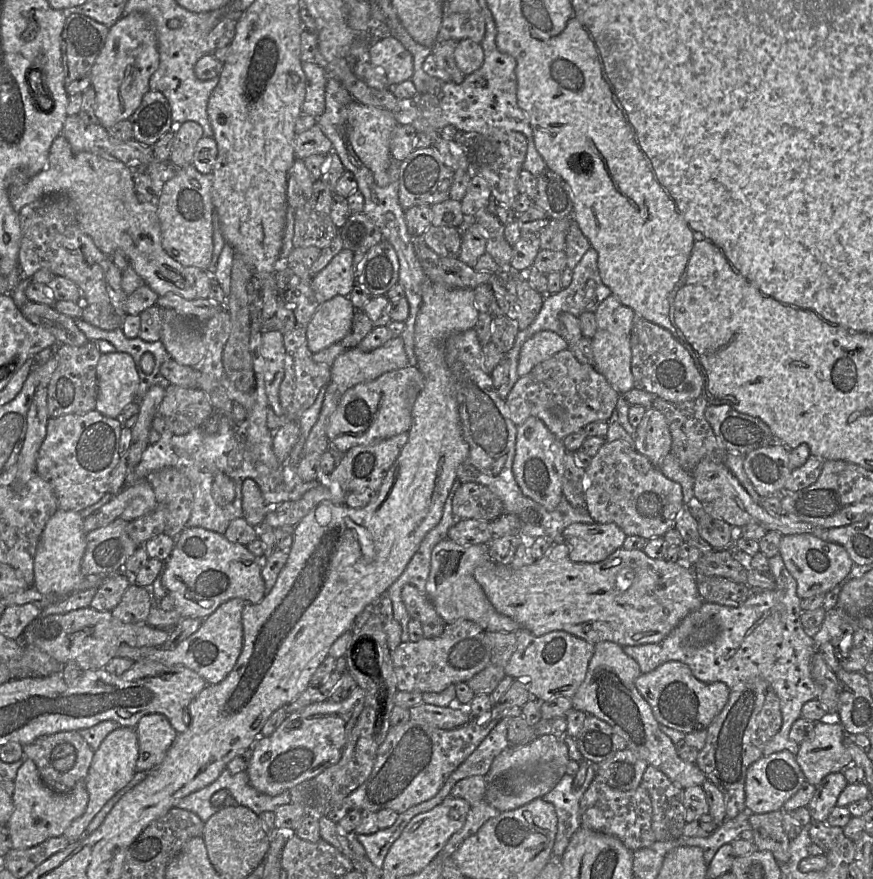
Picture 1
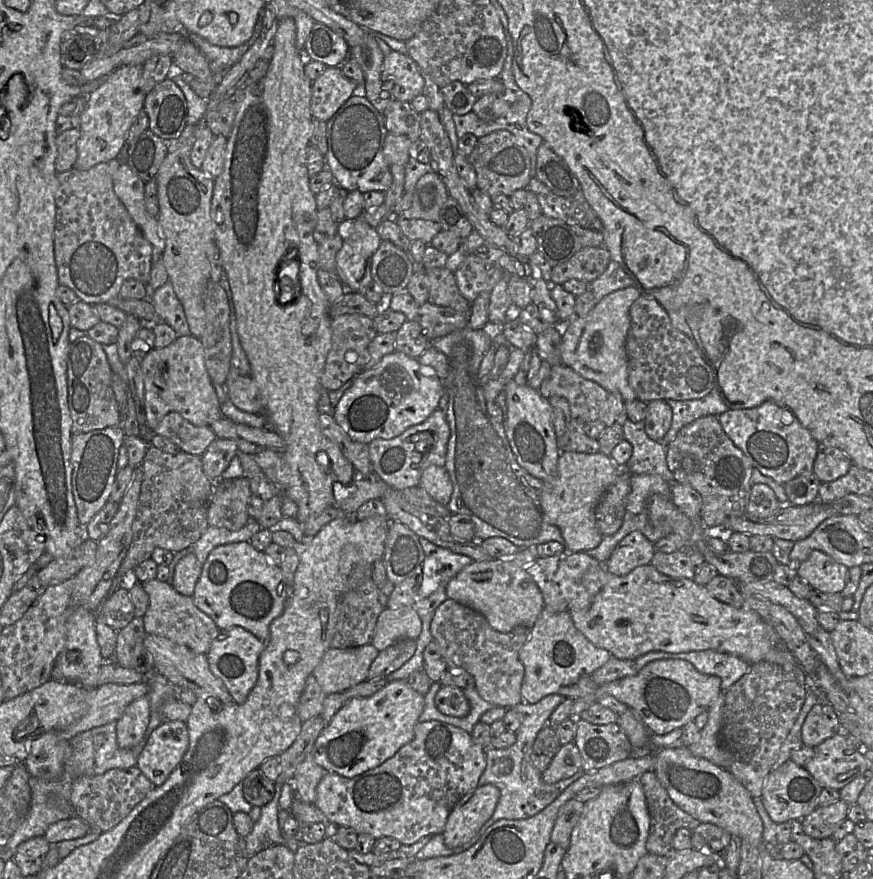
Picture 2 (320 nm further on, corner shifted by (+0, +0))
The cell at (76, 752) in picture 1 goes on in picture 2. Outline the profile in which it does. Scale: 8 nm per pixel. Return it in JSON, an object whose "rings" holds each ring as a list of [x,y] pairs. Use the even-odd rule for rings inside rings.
{"rings":[[[137,766],[111,769],[101,775],[76,778],[71,787],[70,803],[77,817],[87,822],[91,828],[106,832],[127,817],[154,787]]]}

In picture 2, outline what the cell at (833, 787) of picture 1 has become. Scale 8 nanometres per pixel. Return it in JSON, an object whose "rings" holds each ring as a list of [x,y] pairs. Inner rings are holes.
{"rings":[[[841,798],[829,806],[817,807],[801,820],[804,832],[815,839],[832,837],[839,823],[847,818],[849,808]]]}

